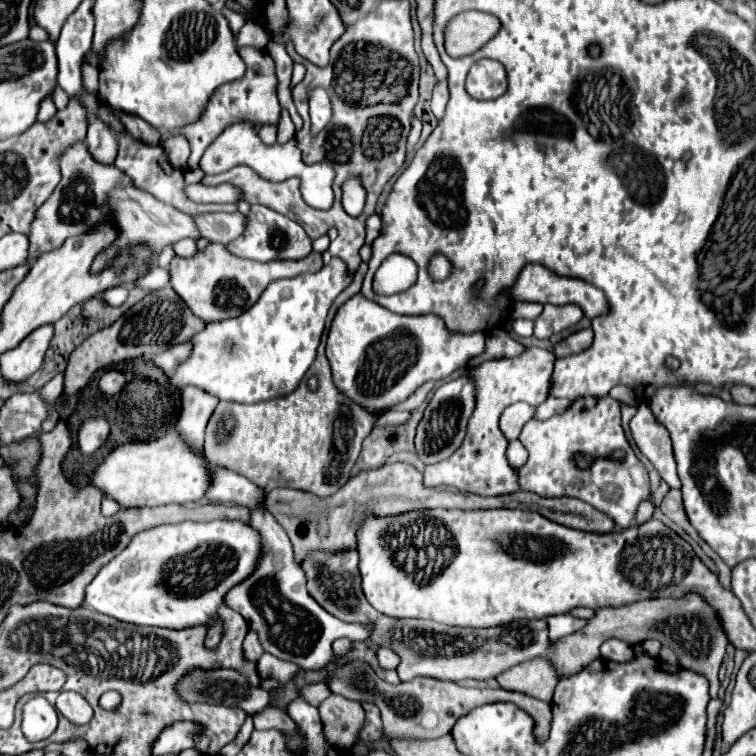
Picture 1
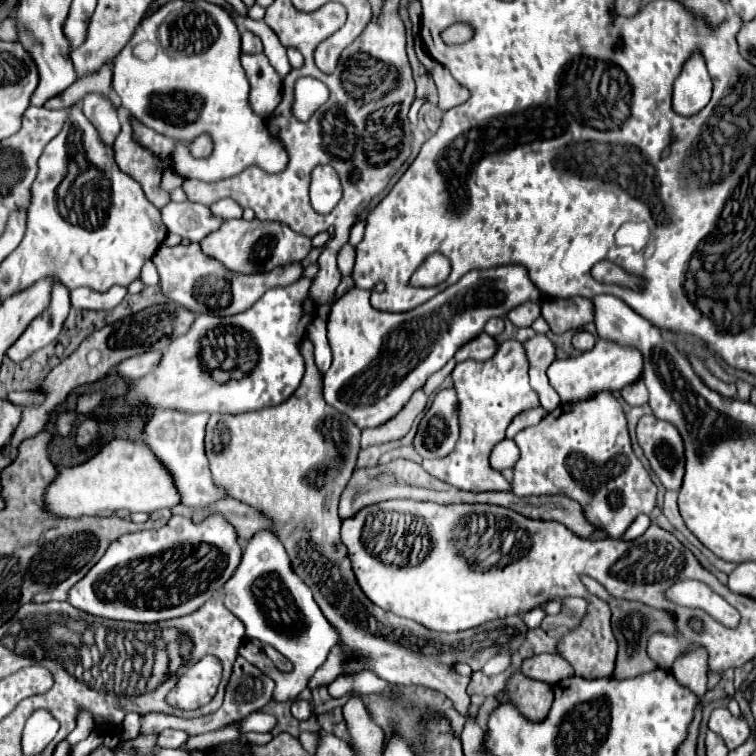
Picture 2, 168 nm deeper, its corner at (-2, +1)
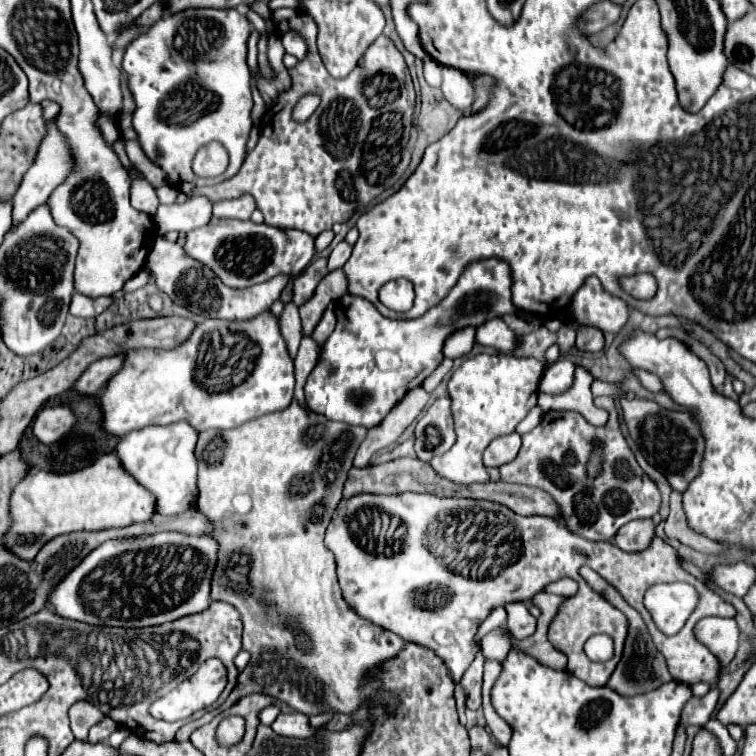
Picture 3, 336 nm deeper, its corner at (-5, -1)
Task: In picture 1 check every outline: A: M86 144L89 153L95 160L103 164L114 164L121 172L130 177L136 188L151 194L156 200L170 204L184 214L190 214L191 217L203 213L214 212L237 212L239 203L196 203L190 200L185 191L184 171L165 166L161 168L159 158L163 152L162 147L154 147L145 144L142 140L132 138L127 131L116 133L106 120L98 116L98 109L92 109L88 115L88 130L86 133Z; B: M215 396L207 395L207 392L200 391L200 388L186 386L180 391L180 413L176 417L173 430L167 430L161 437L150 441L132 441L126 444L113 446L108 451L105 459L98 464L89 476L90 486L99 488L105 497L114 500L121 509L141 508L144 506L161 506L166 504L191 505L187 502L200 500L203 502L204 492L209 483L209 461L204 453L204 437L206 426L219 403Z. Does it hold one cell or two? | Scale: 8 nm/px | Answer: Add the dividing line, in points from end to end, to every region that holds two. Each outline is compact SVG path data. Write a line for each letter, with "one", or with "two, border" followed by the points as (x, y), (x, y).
A: two, border (117, 133), (115, 135), (117, 150), (114, 163)
B: two, border (173, 429), (192, 452), (202, 454)

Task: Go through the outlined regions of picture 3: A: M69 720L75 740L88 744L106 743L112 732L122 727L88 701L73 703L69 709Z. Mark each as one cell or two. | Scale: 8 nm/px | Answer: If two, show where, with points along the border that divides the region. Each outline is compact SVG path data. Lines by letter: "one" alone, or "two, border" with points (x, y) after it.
A: two, border (105, 716), (88, 731), (84, 740)

